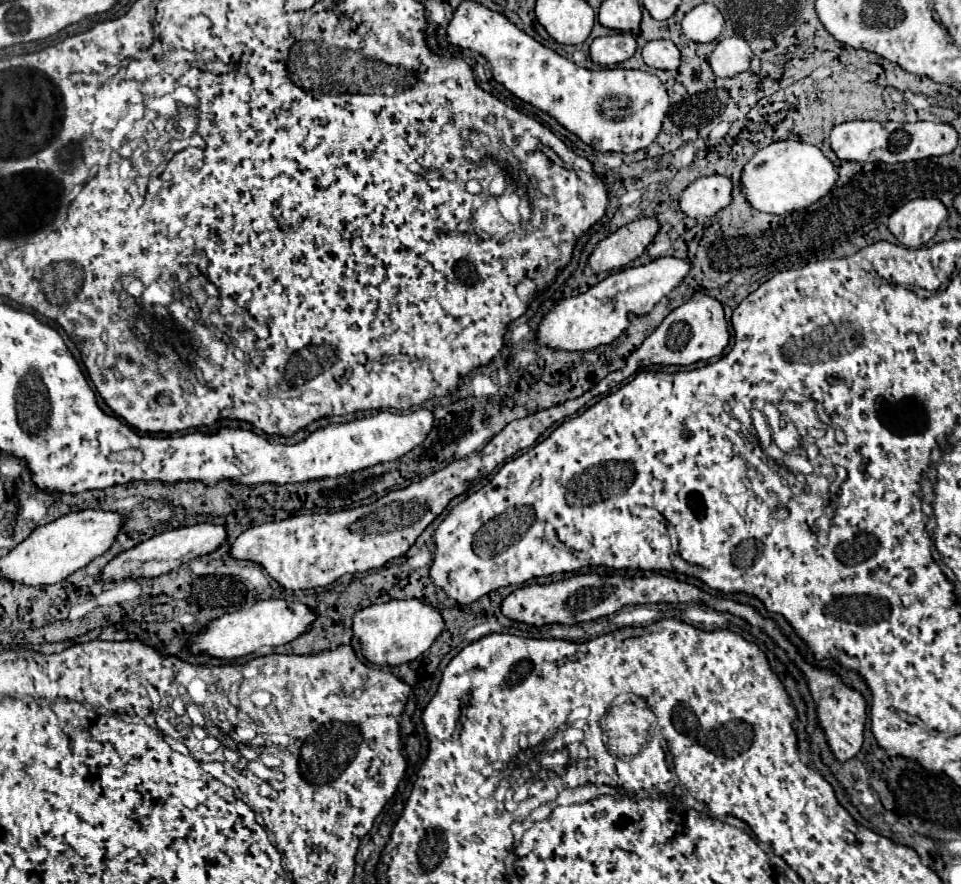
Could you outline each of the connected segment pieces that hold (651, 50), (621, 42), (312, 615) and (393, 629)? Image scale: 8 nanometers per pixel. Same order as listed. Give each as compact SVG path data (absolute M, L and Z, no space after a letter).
M653 40L643 46L643 60L649 68L675 70L679 66L681 54L671 40Z
M611 34L595 38L591 44L591 60L601 66L615 66L635 54L635 38L629 34Z
M269 598L259 600L251 608L237 610L233 614L225 614L217 620L213 620L201 634L191 636L191 652L207 652L215 658L239 658L253 654L261 646L281 646L287 642L293 642L301 634L309 632L313 622L317 620L317 612L309 608L303 602L287 602L281 598Z
M421 598L391 600L387 604L363 608L353 616L353 632L363 644L367 660L373 664L387 662L391 666L399 666L403 662L415 660L431 648L431 644L441 636L443 628L445 620L441 612Z

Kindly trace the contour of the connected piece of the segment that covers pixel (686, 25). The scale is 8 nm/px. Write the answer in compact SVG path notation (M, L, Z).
M699 4L681 22L683 34L693 42L713 42L723 32L723 14L713 4Z

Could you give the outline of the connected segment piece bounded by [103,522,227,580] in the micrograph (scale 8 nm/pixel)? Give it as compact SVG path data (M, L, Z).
M201 522L201 524L193 524L193 526L181 526L181 528L173 528L173 530L165 530L141 544L137 544L135 548L119 554L117 558L113 558L105 570L103 570L103 578L105 580L121 580L121 578L155 578L161 576L193 558L199 556L207 556L211 552L215 552L221 544L227 542L227 526L225 524L209 524L209 522Z

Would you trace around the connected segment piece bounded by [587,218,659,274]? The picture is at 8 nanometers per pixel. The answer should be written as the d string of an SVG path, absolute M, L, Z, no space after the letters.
M641 218L619 228L593 248L587 258L587 268L593 274L623 268L645 250L645 246L655 238L657 232L659 224L655 218Z

